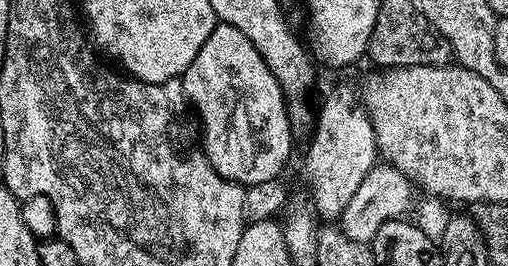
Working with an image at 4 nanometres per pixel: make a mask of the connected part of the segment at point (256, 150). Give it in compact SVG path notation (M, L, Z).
M219 23L212 29L208 41L200 45L196 61L188 65L180 78L187 100L192 104L196 115L198 110L198 115L202 118L202 131L206 134L204 150L216 173L247 188L258 182L277 180L290 159L292 120L286 109L286 98L280 89L280 81L274 76L256 45L252 45L252 41L248 41L248 37L240 33L240 29L227 23Z

